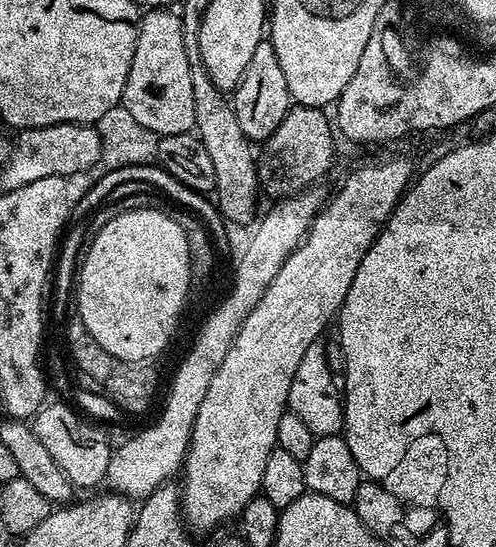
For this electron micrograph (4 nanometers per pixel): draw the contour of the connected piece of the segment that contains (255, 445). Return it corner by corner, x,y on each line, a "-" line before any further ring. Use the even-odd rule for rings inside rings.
378,158
375,162
356,167
343,180
342,187
329,195
328,201
314,217
306,239
291,252
280,272
276,272
276,280
268,284
268,292
260,304
256,304
244,320
242,331
236,340
232,340
228,356
224,356
224,364
216,368
216,376
212,376
212,384
208,384
204,404
200,404
200,412
196,412
190,447
186,450
180,489
182,516
191,531
214,530
229,518
237,519
242,508
259,497
264,463
277,447
276,428
280,424
280,416
288,410
292,376
296,376
296,368
300,368
304,352
308,352
308,348
321,339
318,337
322,329
337,319
344,296
348,296
348,288
352,288
356,268
360,268
360,260
364,260
368,248
378,239
382,227
411,185
410,166
412,170
411,160
409,162
406,158

